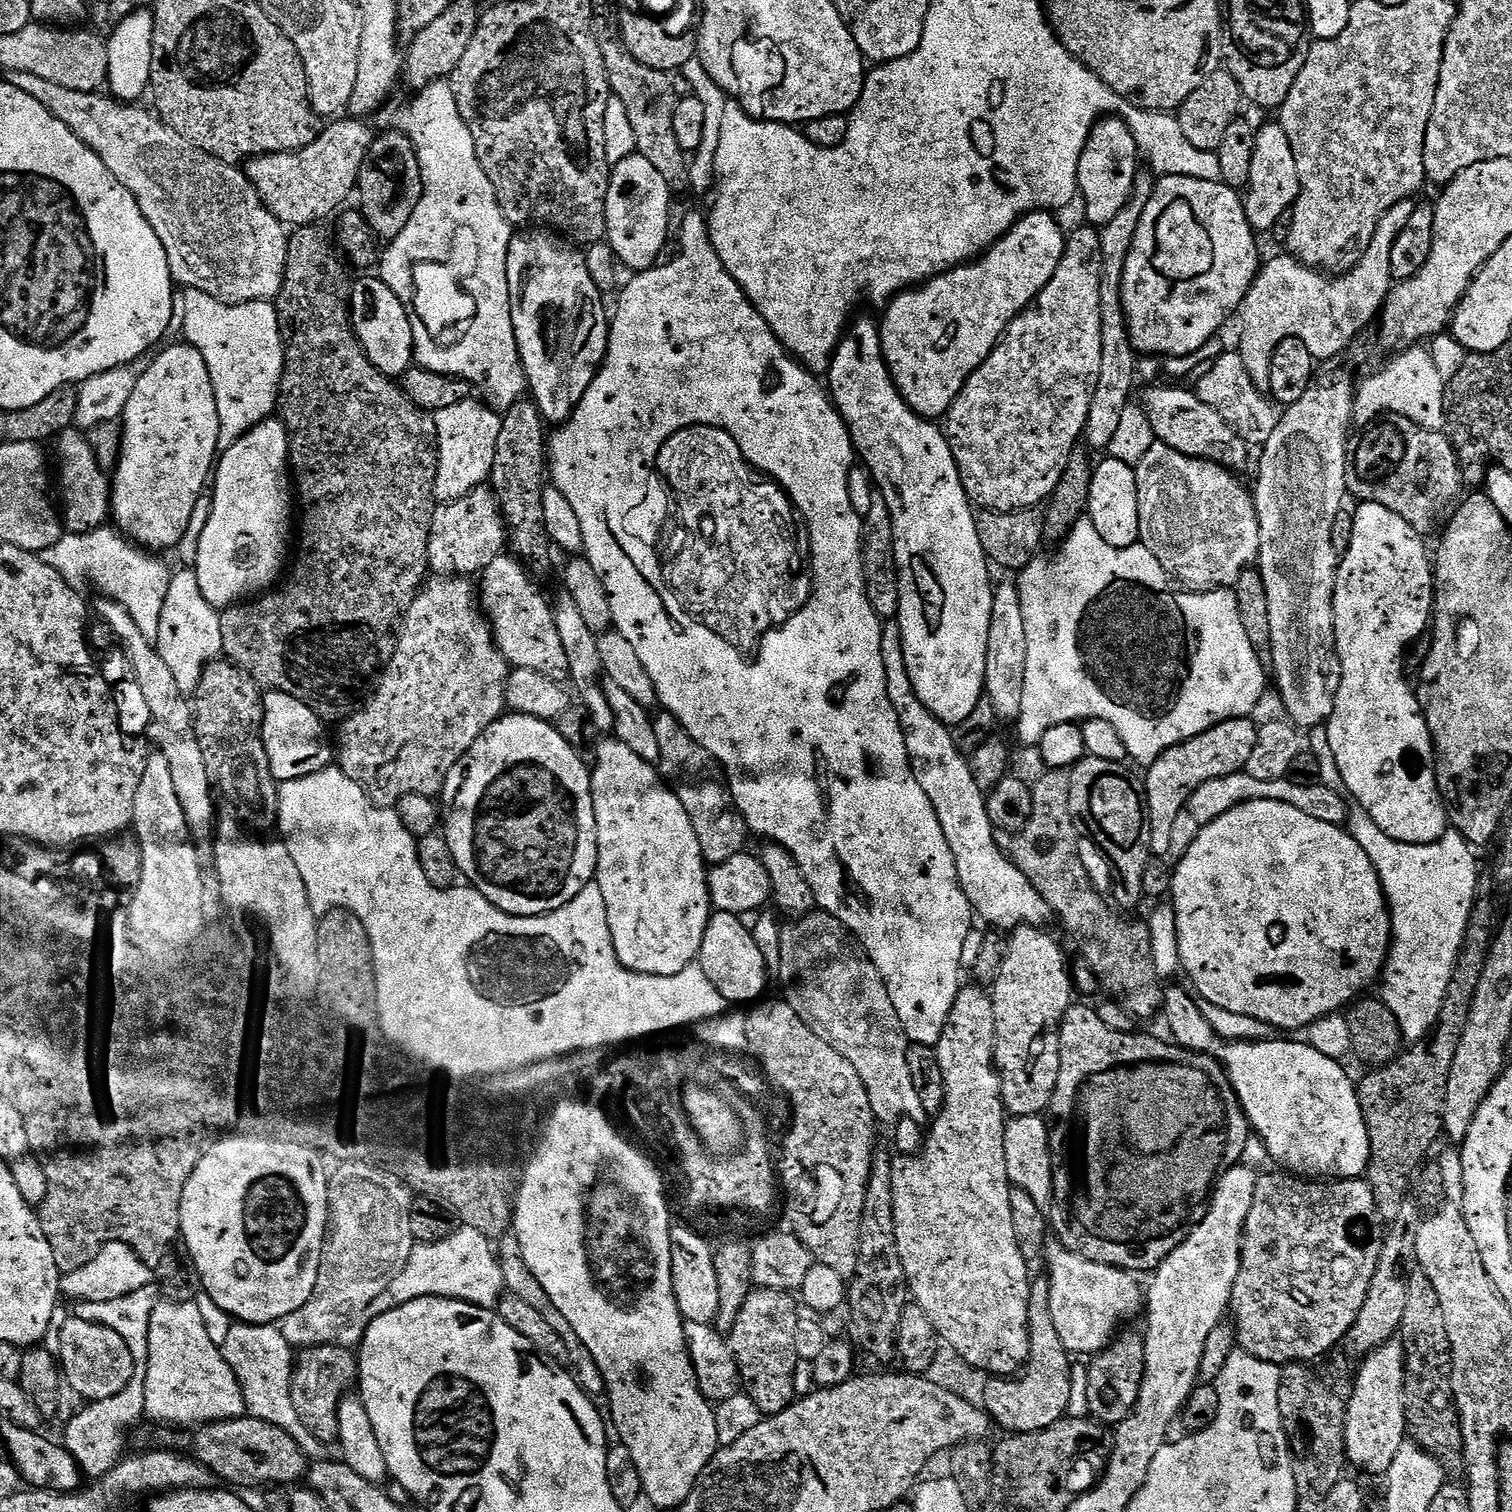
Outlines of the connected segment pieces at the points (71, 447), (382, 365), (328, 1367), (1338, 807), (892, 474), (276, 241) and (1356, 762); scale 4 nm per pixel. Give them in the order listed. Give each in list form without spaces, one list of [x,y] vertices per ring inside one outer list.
[[[67,428],[56,440],[60,458],[60,486],[62,488],[62,518],[65,527],[73,533],[82,533],[101,527],[111,513],[111,479],[98,466],[87,435],[81,429]]]
[[[364,274],[361,280],[357,279],[352,285],[352,298],[350,307],[352,310],[352,329],[360,339],[360,345],[365,354],[382,370],[382,374],[393,378],[403,377],[404,373],[414,364],[416,343],[414,342],[414,330],[410,326],[410,318],[406,314],[406,306],[386,286],[386,282],[376,274]]]
[[[333,1342],[305,1348],[295,1357],[295,1367],[292,1370],[291,1391],[294,1407],[310,1434],[323,1442],[337,1439],[339,1402],[351,1389],[348,1387],[351,1384],[353,1387],[358,1380],[357,1353],[343,1346],[348,1347],[343,1343]]]
[[[1246,771],[1235,772],[1226,774],[1222,778],[1210,778],[1210,782],[1202,782],[1202,786],[1198,786],[1198,790],[1194,790],[1194,794],[1188,799],[1186,811],[1194,814],[1194,819],[1203,826],[1214,822],[1214,818],[1222,818],[1226,810],[1234,810],[1234,806],[1239,804],[1245,804],[1251,800],[1269,800],[1298,806],[1298,810],[1302,810],[1302,814],[1310,814],[1310,818],[1344,826],[1347,825],[1350,815],[1350,804],[1347,799],[1344,801],[1336,791],[1335,787],[1323,782],[1301,782],[1296,778],[1263,780],[1254,778]]]
[[[853,319],[849,323],[844,336],[840,339],[840,344],[832,354],[832,364],[828,367],[826,373],[826,388],[830,393],[832,403],[840,411],[840,417],[844,419],[844,425],[848,427],[848,432],[852,436],[852,447],[855,455],[859,459],[860,456],[864,459],[861,460],[863,467],[872,473],[875,487],[890,510],[892,537],[894,538],[894,558],[896,559],[898,590],[900,591],[900,601],[898,602],[895,619],[900,625],[900,633],[904,643],[906,670],[910,674],[910,682],[914,686],[922,706],[926,706],[926,710],[930,710],[930,714],[934,714],[944,724],[955,726],[965,722],[966,718],[973,713],[979,700],[986,696],[984,691],[984,683],[986,682],[986,650],[990,642],[990,616],[994,610],[994,598],[992,597],[994,579],[992,580],[991,574],[988,573],[988,568],[990,569],[989,558],[982,550],[982,542],[978,542],[974,505],[969,500],[966,490],[960,481],[960,471],[954,462],[954,454],[948,445],[945,429],[939,423],[919,416],[902,398],[902,394],[896,388],[896,383],[892,381],[888,364],[884,360],[884,351],[880,345],[880,329],[875,319],[873,321]]]
[[[18,72],[15,73],[14,82],[23,92],[30,94],[30,98],[42,102],[42,106],[46,106],[46,110],[50,110],[50,114],[57,116],[80,141],[90,146],[98,154],[98,158],[102,158],[102,162],[108,167],[110,174],[114,174],[114,178],[118,178],[118,182],[122,182],[122,186],[126,186],[126,190],[130,190],[130,194],[134,194],[146,222],[150,222],[154,234],[158,234],[158,238],[166,250],[172,279],[177,285],[184,288],[203,288],[211,296],[223,300],[225,304],[245,304],[251,300],[275,301],[276,296],[282,290],[282,282],[284,281],[284,271],[288,261],[289,233],[286,231],[285,225],[281,224],[278,217],[262,202],[258,190],[248,180],[247,171],[241,170],[237,165],[228,164],[225,160],[214,158],[209,152],[203,152],[198,146],[186,142],[186,138],[182,138],[182,134],[178,134],[169,124],[164,123],[159,115],[153,114],[151,111],[148,113],[146,109],[139,108],[141,106],[139,103],[123,102],[124,104],[119,104],[118,101],[103,96],[105,94],[103,91],[72,90],[70,86],[60,86],[58,82],[48,82],[46,78],[40,78],[38,74]]]
[[[1367,502],[1359,505],[1360,509],[1355,509],[1352,521],[1354,522],[1354,534],[1350,546],[1342,553],[1336,570],[1336,593],[1334,594],[1334,626],[1336,627],[1336,653],[1340,655],[1340,665],[1342,666],[1342,678],[1338,686],[1338,694],[1334,702],[1332,716],[1327,722],[1328,737],[1330,738],[1330,750],[1334,750],[1336,755],[1336,765],[1340,770],[1340,781],[1343,787],[1348,787],[1352,794],[1351,799],[1358,807],[1390,838],[1398,842],[1407,844],[1429,844],[1435,840],[1441,840],[1445,832],[1450,828],[1450,817],[1447,807],[1441,797],[1440,787],[1436,781],[1436,754],[1432,746],[1432,732],[1428,729],[1428,722],[1424,717],[1424,710],[1420,706],[1419,695],[1408,685],[1408,680],[1404,677],[1404,655],[1425,635],[1429,627],[1432,613],[1434,611],[1434,564],[1430,559],[1430,548],[1424,545],[1425,537],[1416,532],[1406,518],[1394,514],[1381,504],[1369,504]]]

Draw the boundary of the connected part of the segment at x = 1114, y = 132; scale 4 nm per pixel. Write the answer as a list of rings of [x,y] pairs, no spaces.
[[[1119,118],[1096,121],[1078,162],[1078,192],[1082,200],[1084,196],[1084,212],[1088,215],[1089,225],[1102,226],[1110,222],[1110,218],[1114,218],[1114,214],[1126,206],[1138,171],[1136,156],[1136,139],[1126,121]]]

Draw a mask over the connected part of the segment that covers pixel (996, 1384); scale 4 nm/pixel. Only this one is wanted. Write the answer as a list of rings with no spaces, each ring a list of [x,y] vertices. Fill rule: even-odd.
[[[1035,1277],[1030,1292],[1030,1311],[1027,1315],[1031,1334],[1031,1354],[1022,1376],[989,1377],[985,1391],[984,1410],[1005,1433],[1037,1433],[1054,1422],[1065,1419],[1072,1397],[1071,1353],[1067,1352],[1055,1327],[1050,1311],[1050,1288],[1047,1277]]]

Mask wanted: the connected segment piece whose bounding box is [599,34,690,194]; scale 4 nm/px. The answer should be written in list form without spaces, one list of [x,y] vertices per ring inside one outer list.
[[[619,35],[599,37],[600,49],[602,50],[602,62],[606,66],[608,75],[608,87],[611,95],[621,99],[625,104],[626,115],[630,120],[631,129],[634,130],[634,142],[636,152],[662,178],[666,178],[666,186],[671,188],[673,193],[688,192],[688,165],[689,157],[678,146],[678,138],[674,134],[674,106],[678,99],[678,91],[672,85],[673,77],[666,72],[650,70],[650,66],[642,66],[634,54],[624,45]]]

